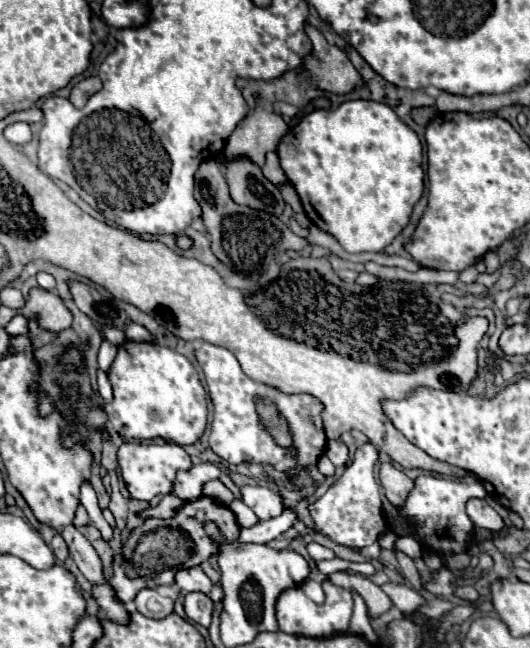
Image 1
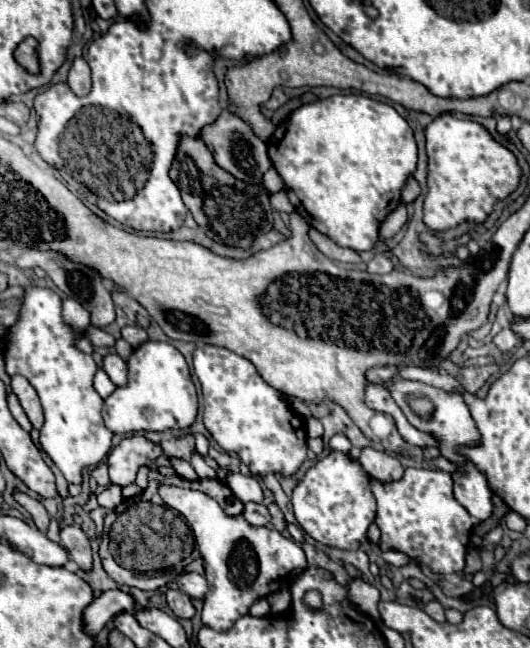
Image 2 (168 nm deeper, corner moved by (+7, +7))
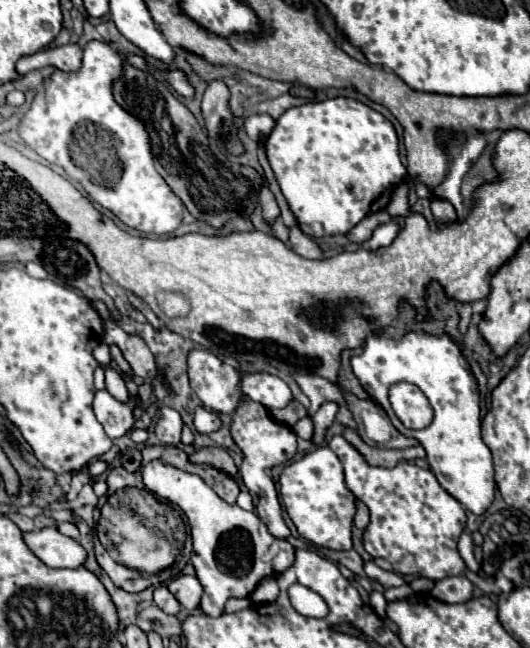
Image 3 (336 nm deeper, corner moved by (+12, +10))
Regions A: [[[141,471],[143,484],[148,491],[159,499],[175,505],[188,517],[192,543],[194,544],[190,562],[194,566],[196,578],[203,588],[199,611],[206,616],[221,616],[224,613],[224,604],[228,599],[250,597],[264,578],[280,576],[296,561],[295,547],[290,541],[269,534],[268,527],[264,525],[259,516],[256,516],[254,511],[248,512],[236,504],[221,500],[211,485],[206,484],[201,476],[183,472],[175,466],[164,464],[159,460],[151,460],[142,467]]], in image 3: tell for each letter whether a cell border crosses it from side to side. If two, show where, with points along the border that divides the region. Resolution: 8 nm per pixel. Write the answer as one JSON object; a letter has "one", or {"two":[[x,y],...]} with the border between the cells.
{"A":"one"}

